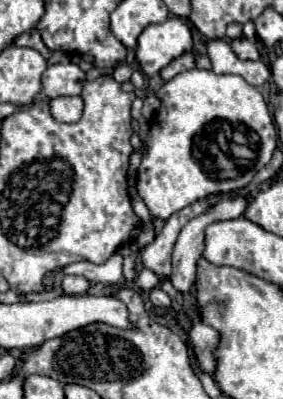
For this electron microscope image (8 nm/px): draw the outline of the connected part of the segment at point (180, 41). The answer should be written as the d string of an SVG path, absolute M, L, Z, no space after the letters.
M169 17L165 23L149 25L139 35L137 59L145 75L157 75L175 57L193 49L193 35L189 25L179 17Z

